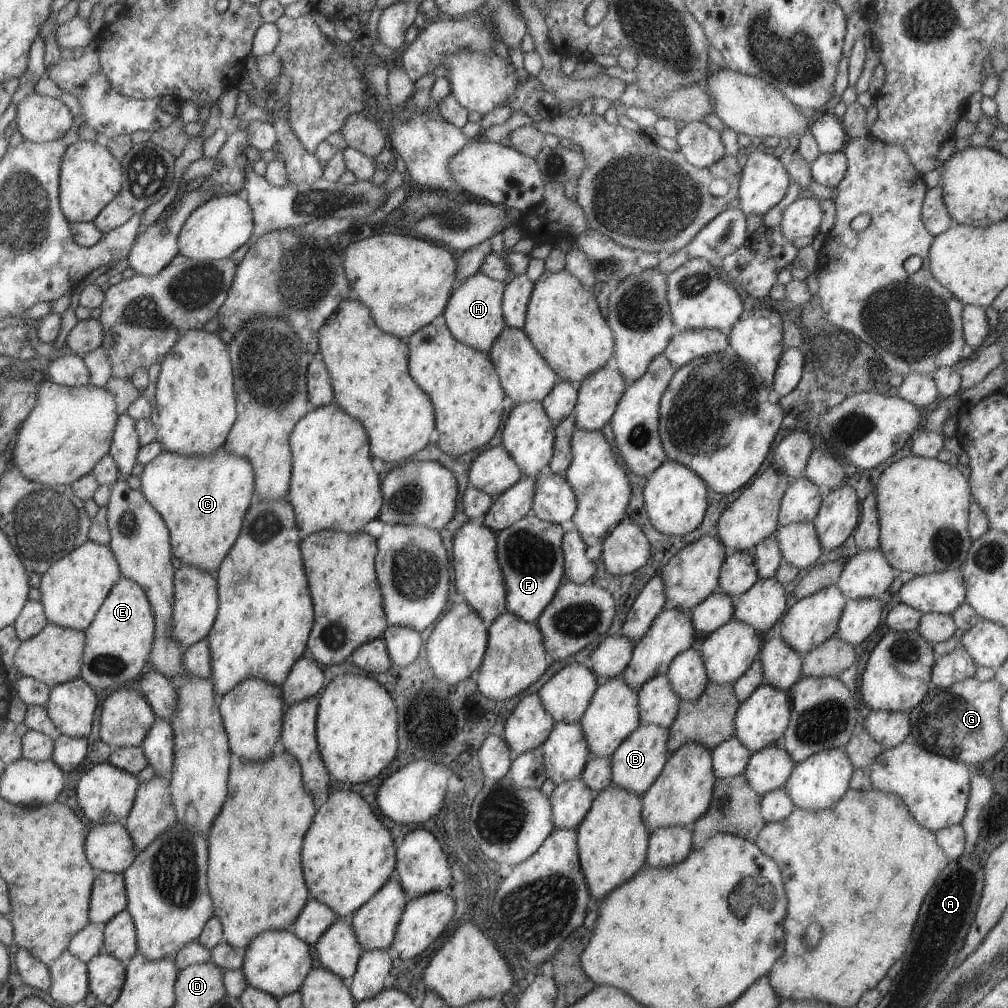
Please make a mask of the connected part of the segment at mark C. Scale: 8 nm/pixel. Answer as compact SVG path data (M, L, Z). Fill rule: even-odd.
M223 445L218 446L212 453L197 456L185 456L162 450L154 459L144 464L139 489L163 519L169 533L173 556L177 557L181 564L185 563L213 573L235 542L243 515L251 499L255 498L251 463L242 456L227 452Z

